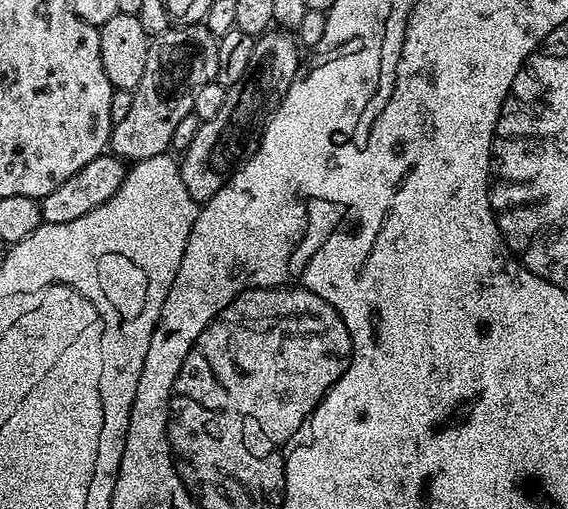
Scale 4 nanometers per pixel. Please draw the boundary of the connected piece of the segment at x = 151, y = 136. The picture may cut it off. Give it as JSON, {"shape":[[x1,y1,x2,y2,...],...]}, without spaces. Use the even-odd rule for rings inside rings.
{"shape":[[204,22,170,25,163,33,150,38,147,65,143,65,143,77,139,77,139,85,132,90,131,109,122,120,114,122,113,131,109,134,108,150,112,154,122,161,136,161,163,155,170,150,175,125,179,125,179,121,193,110,193,92,217,78,217,40,218,36,211,34]]}

